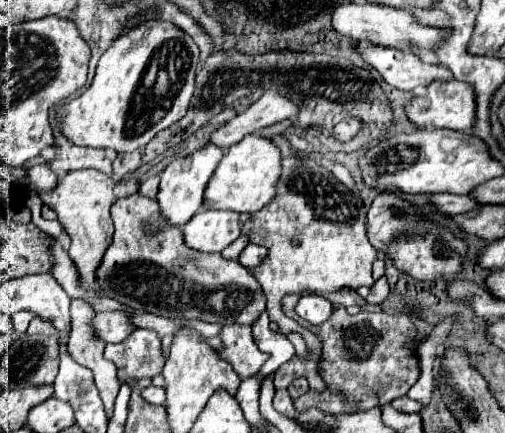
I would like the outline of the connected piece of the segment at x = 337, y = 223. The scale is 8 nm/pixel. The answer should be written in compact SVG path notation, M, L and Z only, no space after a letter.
M290 155L290 157L282 159L282 175L278 177L276 197L272 199L272 205L266 205L266 207L262 207L262 211L252 215L252 225L250 225L250 231L248 231L248 241L268 249L266 259L258 267L252 269L252 275L258 279L258 283L262 285L262 289L264 289L264 293L268 297L266 309L268 309L270 319L274 323L278 323L278 333L282 333L282 335L300 333L304 337L304 341L306 341L306 347L308 347L308 355L306 357L294 357L292 361L288 361L286 365L282 365L274 373L274 387L276 389L286 389L292 383L292 379L306 377L312 389L322 391L324 389L324 381L316 373L316 359L322 353L322 341L318 337L314 337L310 331L306 331L302 327L296 327L296 323L292 319L286 319L286 315L280 309L280 299L286 293L298 293L298 295L306 295L306 293L332 293L332 291L338 291L342 287L358 289L360 285L366 285L366 287L374 285L372 263L378 259L378 251L366 239L364 203L354 193L354 189L342 185L328 169L316 165L308 157L298 159L298 157Z

